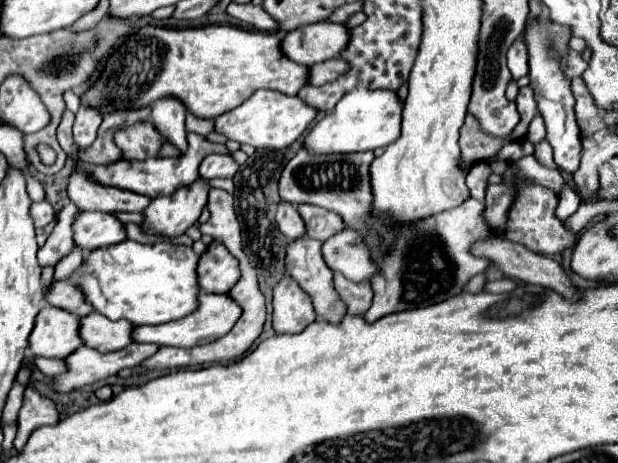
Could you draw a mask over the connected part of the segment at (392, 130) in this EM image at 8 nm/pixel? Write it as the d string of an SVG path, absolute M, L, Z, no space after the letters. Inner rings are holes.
M353 88L347 92L337 106L333 108L331 116L325 116L305 138L305 146L309 152L365 152L365 150L375 150L375 148L385 148L391 142L399 138L399 128L401 128L401 110L403 110L403 100L399 98L397 92L379 88L379 90L369 90L369 88Z

